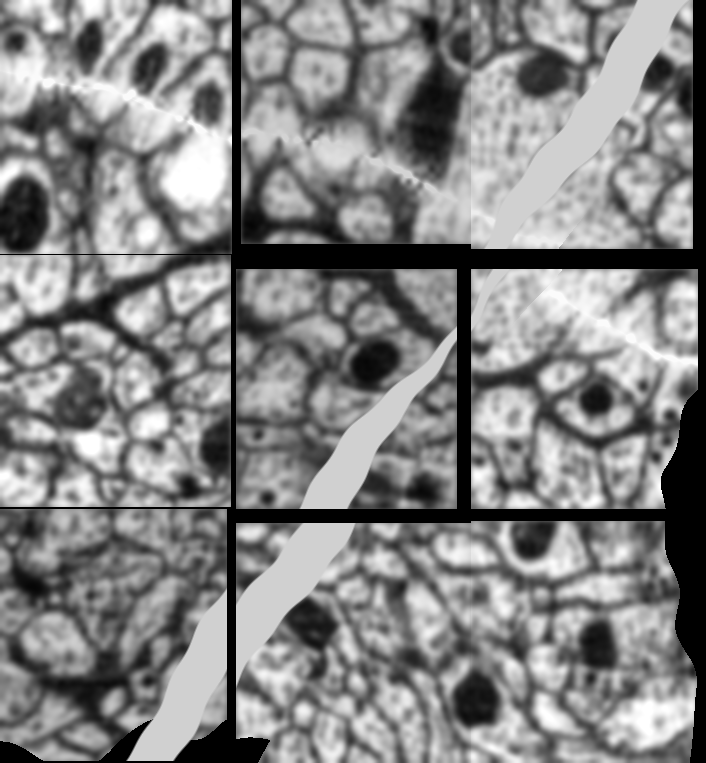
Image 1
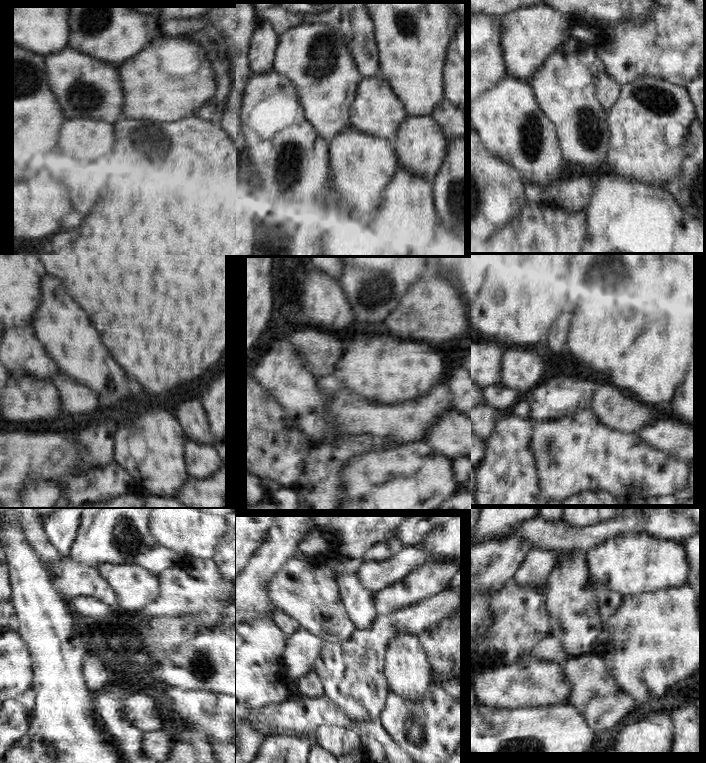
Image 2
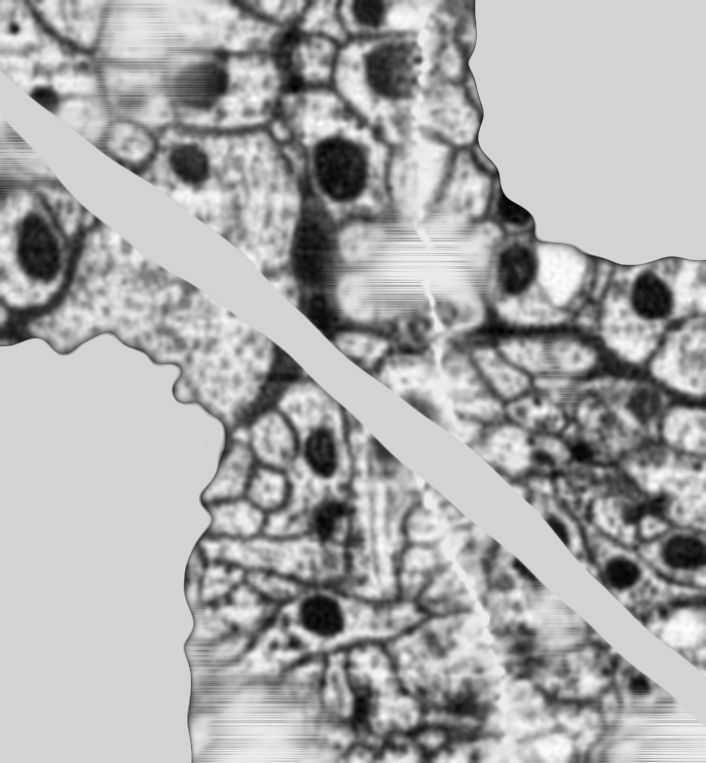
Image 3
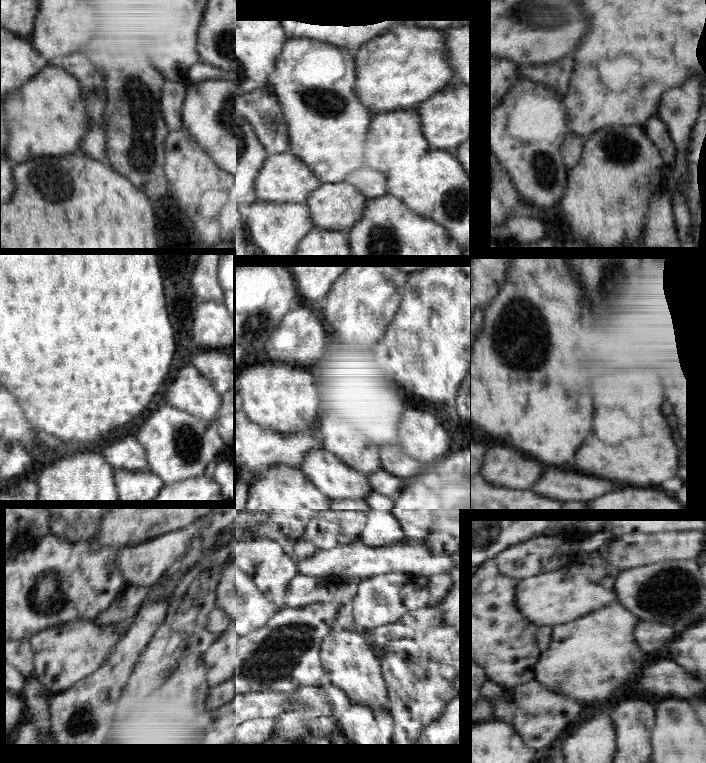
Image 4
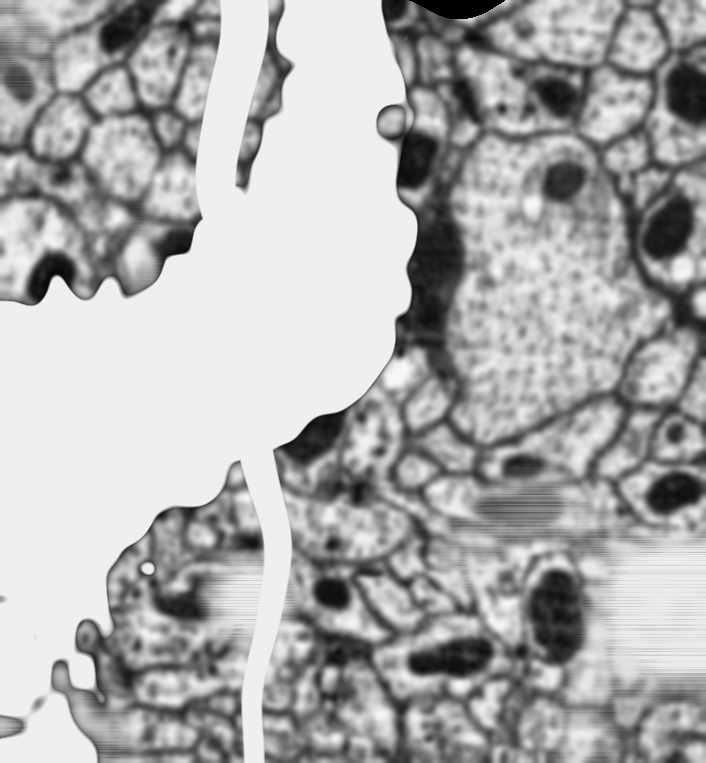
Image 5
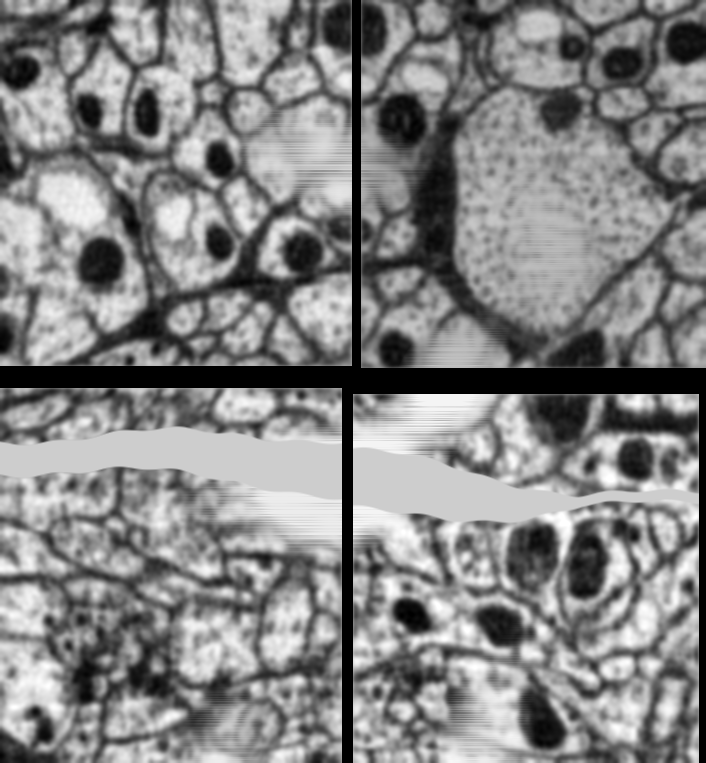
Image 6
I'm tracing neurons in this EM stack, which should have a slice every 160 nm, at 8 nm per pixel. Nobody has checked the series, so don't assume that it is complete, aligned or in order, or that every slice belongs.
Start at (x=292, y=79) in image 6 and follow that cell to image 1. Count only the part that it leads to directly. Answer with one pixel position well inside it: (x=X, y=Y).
(x=321, y=20)

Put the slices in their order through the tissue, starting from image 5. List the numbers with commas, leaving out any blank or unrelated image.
5, 3, 6, 2, 4, 1

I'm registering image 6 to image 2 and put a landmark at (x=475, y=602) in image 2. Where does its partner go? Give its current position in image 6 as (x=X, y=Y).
(x=204, y=628)

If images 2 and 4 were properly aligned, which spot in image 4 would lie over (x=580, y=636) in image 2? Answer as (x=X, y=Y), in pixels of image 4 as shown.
(x=524, y=659)

